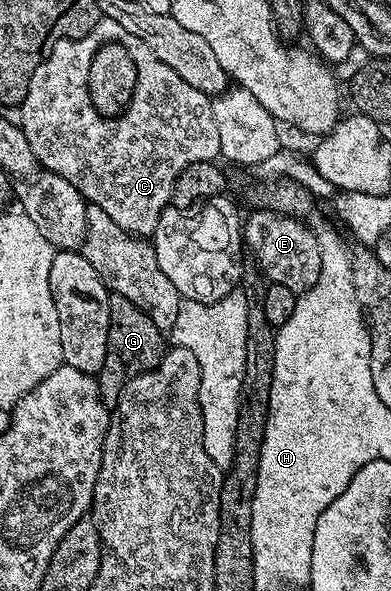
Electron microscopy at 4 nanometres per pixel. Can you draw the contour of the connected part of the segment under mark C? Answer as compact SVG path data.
M107 18L98 21L94 30L90 30L90 34L77 40L63 40L50 49L38 70L34 70L34 78L30 78L26 98L23 104L19 105L19 110L22 114L22 122L19 125L26 134L26 142L30 142L30 150L34 150L37 165L43 171L66 178L66 182L70 182L70 186L78 189L91 207L106 210L106 214L110 214L110 218L114 218L114 222L118 222L122 230L141 238L151 237L156 231L160 213L171 205L174 182L178 174L182 174L182 170L186 170L186 166L194 162L215 161L220 156L218 126L214 126L214 110L210 97L202 90L194 90L190 82L182 82L182 78L178 78L178 74L170 70L170 66L166 66L166 62L162 62L158 54L154 54L154 50L146 46L146 42L142 42L142 38L134 38L130 30L118 26L118 22Z

